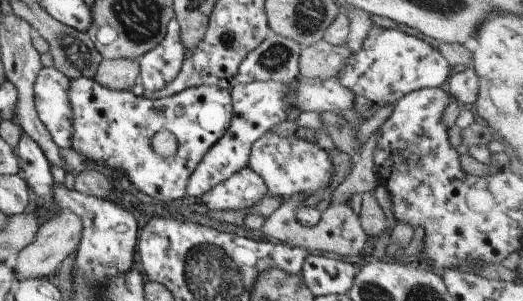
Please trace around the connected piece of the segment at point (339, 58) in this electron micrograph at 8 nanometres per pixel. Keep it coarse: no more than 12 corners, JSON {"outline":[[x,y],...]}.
{"outline":[[325,40],[303,46],[300,77],[335,79],[351,55]]}

